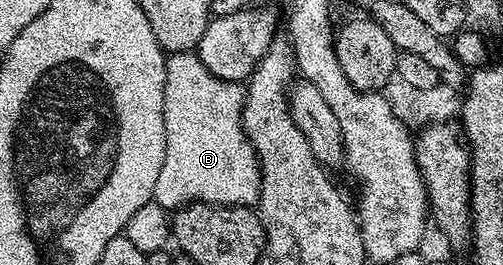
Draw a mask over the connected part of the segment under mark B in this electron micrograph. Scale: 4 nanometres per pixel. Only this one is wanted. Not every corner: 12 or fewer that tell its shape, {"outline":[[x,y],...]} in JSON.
{"outline":[[166,59],[153,201],[253,207],[244,90]]}

